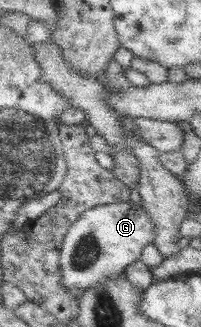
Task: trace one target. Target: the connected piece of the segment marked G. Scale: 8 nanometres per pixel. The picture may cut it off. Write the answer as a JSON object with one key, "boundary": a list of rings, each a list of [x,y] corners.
{"boundary":[[[131,201],[115,204],[96,206],[86,210],[79,220],[71,225],[64,238],[61,251],[61,276],[63,286],[69,294],[73,294],[78,301],[83,298],[87,290],[91,290],[95,284],[107,284],[109,280],[115,280],[119,276],[126,276],[126,270],[132,262],[141,259],[141,252],[147,244],[154,242],[156,237],[156,224],[147,214],[142,205],[133,205]]]}

